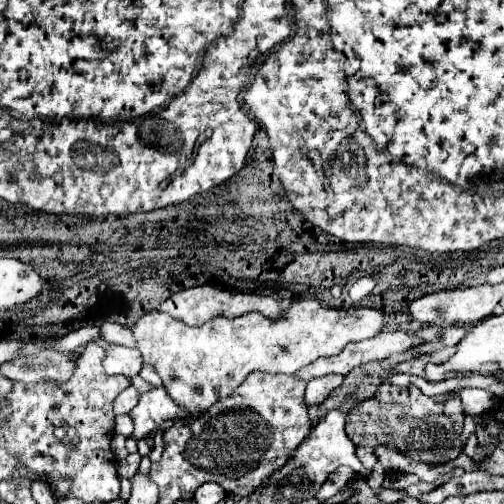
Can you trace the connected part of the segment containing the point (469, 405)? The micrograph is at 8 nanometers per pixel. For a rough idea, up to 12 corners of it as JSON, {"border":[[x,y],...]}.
{"border":[[479,388],[452,391],[460,395],[470,416],[491,411],[497,401],[493,393]]}

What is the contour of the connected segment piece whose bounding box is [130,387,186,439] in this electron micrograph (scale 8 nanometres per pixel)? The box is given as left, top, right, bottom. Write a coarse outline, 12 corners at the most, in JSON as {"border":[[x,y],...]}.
{"border":[[164,387],[140,395],[130,411],[134,439],[152,433],[160,423],[184,419]]}

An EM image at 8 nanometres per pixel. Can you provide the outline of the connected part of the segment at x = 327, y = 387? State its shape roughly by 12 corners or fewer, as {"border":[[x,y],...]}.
{"border":[[331,374],[308,383],[306,403],[322,403],[341,385],[343,375]]}

